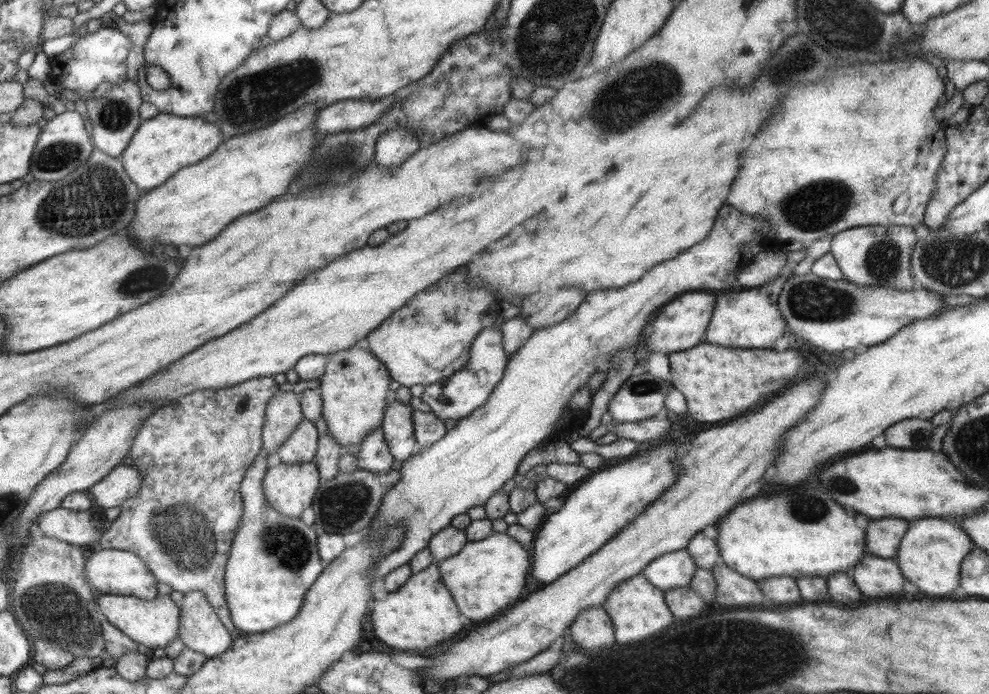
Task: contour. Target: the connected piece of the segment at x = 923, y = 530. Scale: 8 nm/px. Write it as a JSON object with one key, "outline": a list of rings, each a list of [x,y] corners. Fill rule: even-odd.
{"outline":[[[941,517],[921,518],[908,522],[906,534],[899,541],[894,561],[912,590],[946,598],[959,584],[959,564],[969,551],[971,539],[957,522]]]}

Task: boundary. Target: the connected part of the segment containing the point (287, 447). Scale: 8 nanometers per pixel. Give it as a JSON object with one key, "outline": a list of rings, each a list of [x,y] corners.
{"outline":[[[303,417],[297,428],[279,446],[273,461],[282,462],[283,464],[309,462],[314,457],[317,447],[318,436],[315,425]]]}

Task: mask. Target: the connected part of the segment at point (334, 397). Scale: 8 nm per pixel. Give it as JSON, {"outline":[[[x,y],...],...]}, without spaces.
{"outline":[[[349,347],[333,353],[320,376],[322,417],[328,433],[342,448],[359,445],[366,436],[381,426],[387,404],[390,373],[371,351]]]}

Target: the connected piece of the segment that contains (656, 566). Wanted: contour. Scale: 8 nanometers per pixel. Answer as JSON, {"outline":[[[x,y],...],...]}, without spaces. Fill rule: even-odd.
{"outline":[[[683,548],[654,558],[643,568],[641,575],[664,591],[673,587],[689,587],[695,568],[695,562]]]}

